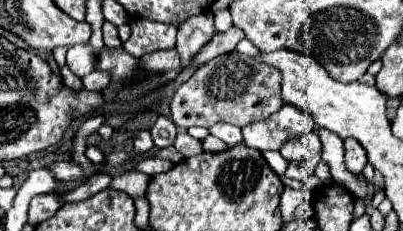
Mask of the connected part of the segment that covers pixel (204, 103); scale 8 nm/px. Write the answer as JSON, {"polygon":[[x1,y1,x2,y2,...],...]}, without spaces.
{"polygon":[[240,52,218,56,208,64,200,66,194,76,178,88,170,104,170,118,178,128,210,128,218,122,228,122,244,128,280,110,280,106,284,104,280,96,280,80,282,78,278,70,274,70,274,66,266,66,264,62,248,58]]}

